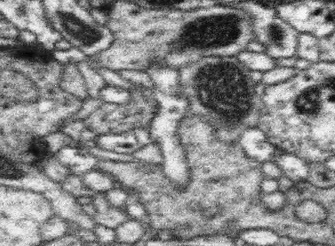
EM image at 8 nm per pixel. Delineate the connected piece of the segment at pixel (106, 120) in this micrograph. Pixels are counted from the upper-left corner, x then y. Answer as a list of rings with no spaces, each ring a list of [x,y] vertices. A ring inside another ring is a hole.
[[[135,85],[135,89],[129,91],[129,101],[127,104],[119,105],[105,102],[99,109],[90,114],[89,117],[83,121],[83,124],[97,136],[108,135],[109,133],[125,133],[125,131],[131,129],[148,126],[155,111],[150,101],[142,94],[143,89],[145,89],[145,87]]]

